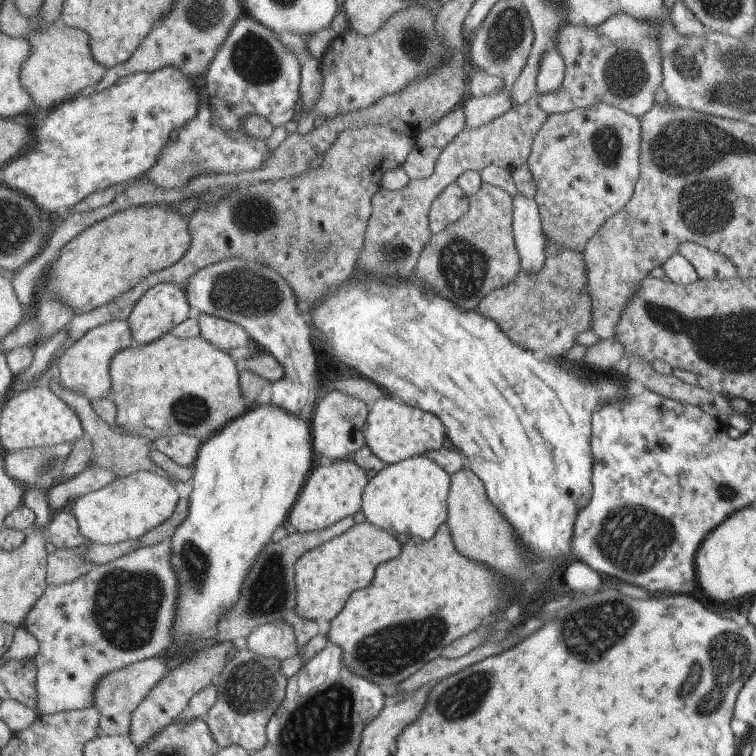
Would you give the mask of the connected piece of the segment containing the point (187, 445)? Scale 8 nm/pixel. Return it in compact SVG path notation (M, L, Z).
M175 434L175 436L163 436L155 440L157 450L165 454L171 462L183 466L183 468L193 468L197 464L199 452L203 442L189 436L189 434Z

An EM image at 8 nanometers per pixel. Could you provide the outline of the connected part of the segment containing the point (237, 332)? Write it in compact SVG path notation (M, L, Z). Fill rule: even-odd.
M209 314L201 316L201 330L203 330L203 338L211 346L217 346L221 352L227 352L227 354L237 348L247 348L253 340L243 326Z

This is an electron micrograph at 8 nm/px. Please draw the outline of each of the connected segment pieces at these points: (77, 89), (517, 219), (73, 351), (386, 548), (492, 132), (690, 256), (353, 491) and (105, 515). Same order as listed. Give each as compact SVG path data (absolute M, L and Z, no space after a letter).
M55 22L39 32L31 32L25 40L29 42L29 56L21 64L19 78L29 96L37 100L39 108L55 108L57 104L79 96L85 88L93 86L95 82L99 84L101 78L107 74L107 70L91 58L89 36L79 28Z
M519 192L513 196L513 240L521 268L525 268L527 272L539 270L543 264L539 210L535 198L527 198Z
M129 320L125 322L113 322L105 324L97 330L91 330L81 338L77 344L73 344L69 350L63 352L61 362L59 362L59 384L63 390L79 394L87 398L93 406L99 400L111 398L113 396L113 360L119 352L125 352L127 348L135 346L133 332L129 330Z
M367 520L365 524L357 524L343 536L337 536L331 542L307 552L295 564L295 616L299 616L301 620L325 620L333 624L333 620L337 620L337 616L345 612L349 598L355 592L369 588L377 580L377 568L381 568L381 564L385 564L387 560L397 558L401 554L401 548L403 546L397 542L393 532L381 530Z
M533 92L533 96L529 96L523 104L513 106L509 112L505 112L505 116L499 116L497 120L481 128L467 128L461 134L457 134L441 154L441 164L437 164L437 172L431 178L411 180L409 186L399 192L381 190L373 198L373 216L365 238L361 268L371 270L379 276L415 278L421 254L425 252L425 246L431 244L433 236L429 222L429 212L433 208L433 202L437 202L437 198L451 184L457 184L457 180L467 170L483 172L487 166L493 164L511 172L517 166L527 164L527 158L533 152L531 146L545 118L547 118L545 112L539 108L539 96L537 92Z
M685 242L679 246L679 256L683 256L695 270L697 278L713 278L713 280L731 280L737 276L737 266L721 256L715 254L703 246L697 246L693 242Z
M353 458L339 460L333 464L319 464L305 482L303 492L297 498L293 512L289 514L289 524L299 534L311 534L329 530L335 524L341 524L341 520L361 514L369 482L371 480L367 478L367 470L363 470Z
M141 472L129 478L119 478L117 482L101 490L79 496L71 512L79 522L79 532L85 536L89 544L123 546L141 540L153 528L165 524L177 512L177 504L179 504L177 484L153 472Z

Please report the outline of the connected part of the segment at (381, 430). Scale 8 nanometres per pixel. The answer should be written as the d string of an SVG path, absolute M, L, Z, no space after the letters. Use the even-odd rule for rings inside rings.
M389 394L375 402L375 406L369 412L369 424L365 426L367 446L389 466L413 458L417 454L427 456L429 450L441 450L445 446L445 436L445 426L441 424L437 414L427 412L419 406L409 406L407 402L393 398Z

